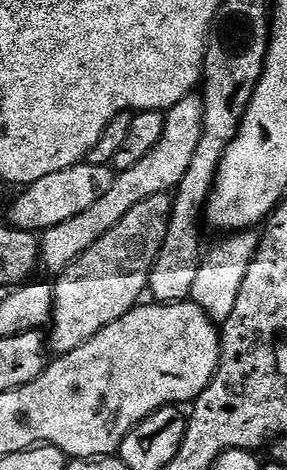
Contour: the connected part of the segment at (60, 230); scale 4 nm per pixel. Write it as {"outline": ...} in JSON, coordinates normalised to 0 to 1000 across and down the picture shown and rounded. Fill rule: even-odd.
{"outline":[[[672,200],[634,209],[599,230],[582,232],[564,268],[564,294],[551,294],[551,311],[495,336],[495,345],[453,353],[453,362],[415,368],[394,381],[383,404],[314,438],[314,447],[286,447],[240,468],[185,474],[150,487],[139,513],[139,562],[167,568],[181,583],[206,583],[240,570],[369,489],[411,481],[429,460],[449,447],[467,447],[481,430],[509,430],[509,421],[537,421],[537,413],[568,409],[610,411],[613,398],[634,387],[648,362],[662,355],[662,343],[676,338],[676,326],[690,300],[704,294],[704,243],[711,240],[711,206]],[[153,500],[153,502],[150,502]]]}

